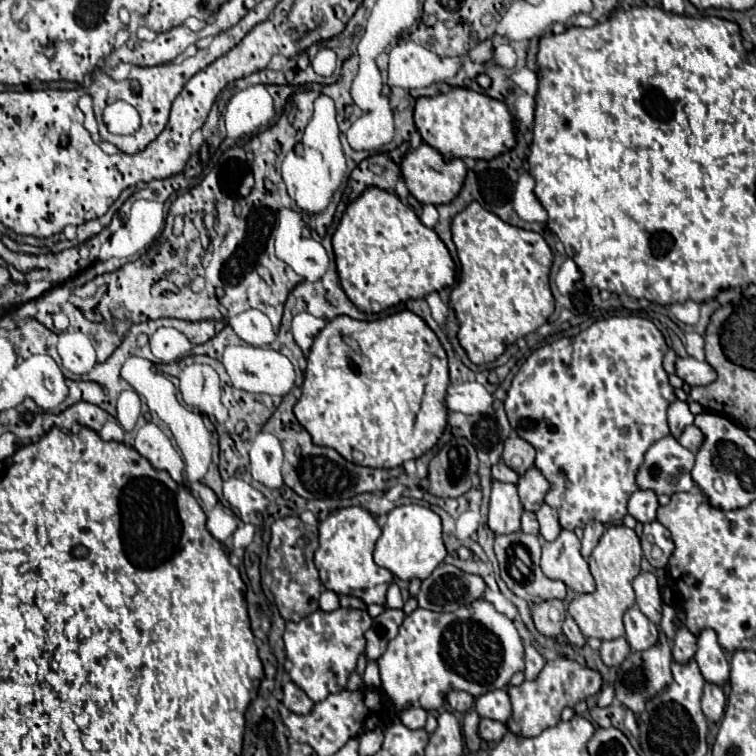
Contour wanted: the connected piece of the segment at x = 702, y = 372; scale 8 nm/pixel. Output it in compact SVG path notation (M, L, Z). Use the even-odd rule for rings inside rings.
M684 357L676 361L676 375L684 379L690 387L710 385L716 379L716 371L706 361L696 361L694 357Z

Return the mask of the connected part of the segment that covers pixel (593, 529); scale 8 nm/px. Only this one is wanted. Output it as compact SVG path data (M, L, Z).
M590 521L586 527L584 527L584 537L582 537L582 557L588 559L588 555L592 553L592 549L596 547L596 543L600 541L604 533L604 525L598 523L598 521Z

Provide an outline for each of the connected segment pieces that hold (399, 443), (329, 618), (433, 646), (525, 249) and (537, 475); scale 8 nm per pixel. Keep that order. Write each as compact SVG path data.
M412 311L378 321L336 317L314 339L304 371L302 397L294 405L294 415L310 433L314 445L332 447L356 465L394 469L408 459L422 457L442 437L448 417L444 403L448 383L446 351L432 329Z
M336 609L330 613L316 611L300 623L288 621L284 631L286 655L292 661L290 679L314 701L324 701L330 693L340 693L348 677L356 669L358 655L364 651L364 631L372 625L372 617L360 609Z
M486 599L474 601L452 613L434 613L430 609L416 607L402 621L398 635L388 643L384 655L378 659L378 667L382 677L382 693L388 697L388 701L392 701L396 711L408 705L438 711L444 705L444 695L448 689L466 691L474 697L494 689L506 689L510 677L524 671L524 647L514 623L506 615L498 613Z
M470 203L464 211L460 211L454 217L452 237L462 265L462 277L450 295L454 313L460 321L458 341L472 363L476 365L492 363L496 357L500 357L506 351L508 345L516 343L520 337L526 337L528 333L534 333L552 315L554 297L548 283L552 267L552 251L540 233L512 227L494 213L486 211L480 203Z
M536 467L528 469L518 481L518 493L524 509L536 513L544 503L544 495L548 493L548 489L550 489L550 483L546 481L546 477Z

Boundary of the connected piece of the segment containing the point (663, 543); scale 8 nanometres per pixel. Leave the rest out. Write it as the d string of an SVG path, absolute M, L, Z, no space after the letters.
M658 521L646 523L640 539L642 539L644 557L648 559L648 563L654 569L664 569L674 549L672 539L668 537L668 529L664 529L664 525L660 525Z

